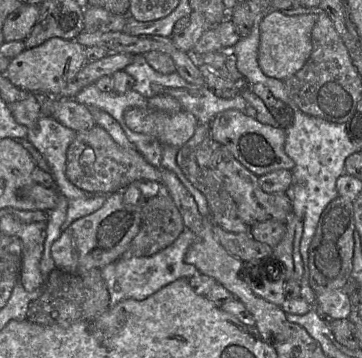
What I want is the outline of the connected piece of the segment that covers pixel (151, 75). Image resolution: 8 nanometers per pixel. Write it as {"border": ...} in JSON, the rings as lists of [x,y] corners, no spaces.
{"border":[[[136,54],[133,56],[131,64],[125,67],[124,71],[135,80],[133,90],[146,99],[157,95],[169,95],[175,98],[182,106],[182,109],[193,114],[198,122],[209,124],[219,113],[235,109],[244,112],[247,102],[238,94],[234,98],[224,99],[217,97],[206,86],[197,86],[184,80],[177,71],[171,74],[161,74],[154,70],[145,60],[144,55]]]}

